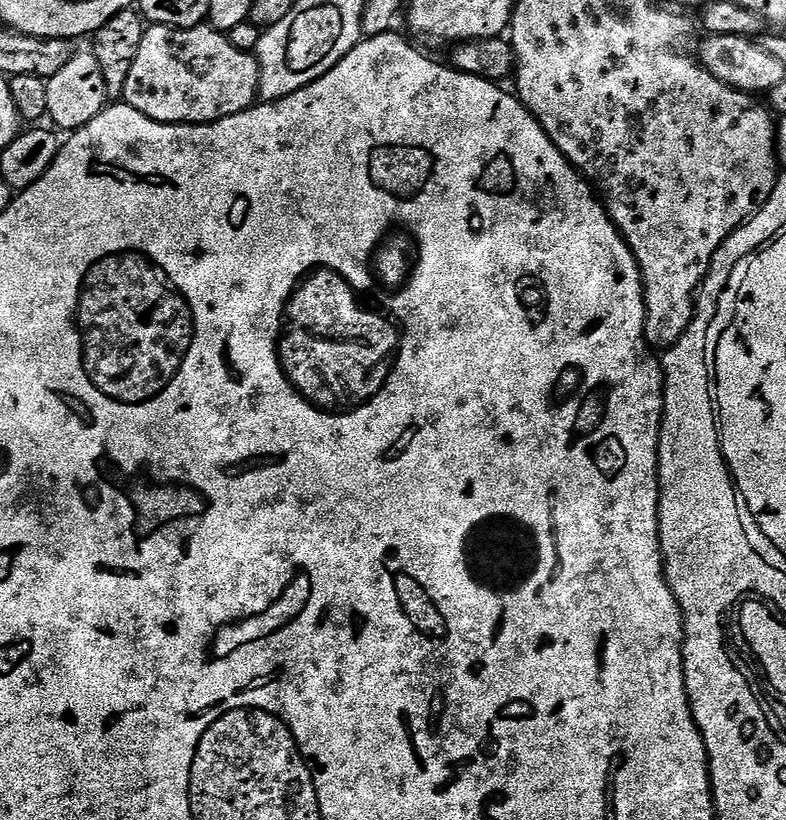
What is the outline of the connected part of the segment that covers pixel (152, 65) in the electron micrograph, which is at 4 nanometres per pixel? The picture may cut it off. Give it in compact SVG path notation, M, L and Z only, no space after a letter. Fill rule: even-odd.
M207 23L200 24L197 28L168 28L165 24L154 24L145 27L142 46L130 66L130 78L126 78L124 87L123 103L129 104L134 110L146 114L146 118L154 118L163 124L213 124L215 120L221 120L227 116L233 116L239 112L245 112L247 108L257 103L260 94L260 64L255 55L250 52L243 52L235 48L228 41L227 35L209 26Z

